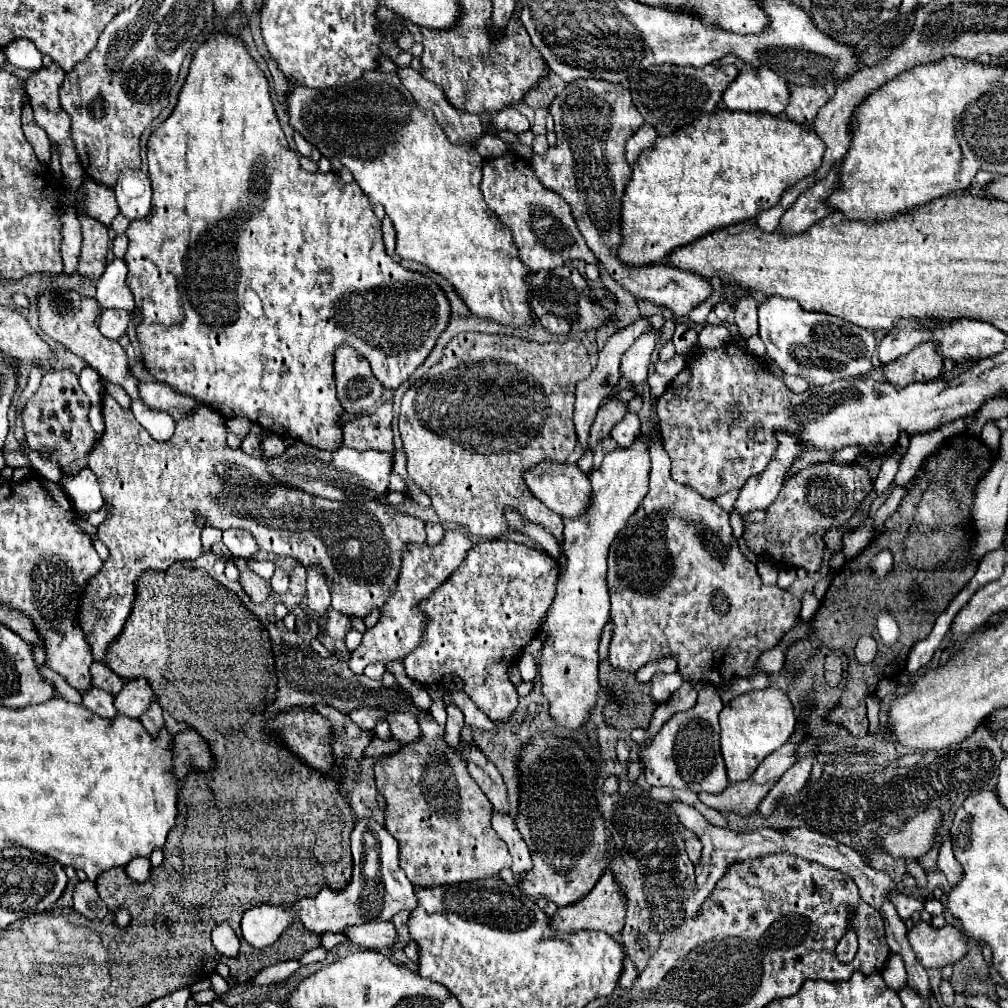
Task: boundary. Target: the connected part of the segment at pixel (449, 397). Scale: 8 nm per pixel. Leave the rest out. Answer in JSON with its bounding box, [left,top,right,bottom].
[400,332,592,548]

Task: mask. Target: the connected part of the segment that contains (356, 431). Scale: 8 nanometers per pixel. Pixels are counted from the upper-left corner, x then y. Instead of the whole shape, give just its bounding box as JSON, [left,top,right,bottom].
[344,400,394,455]

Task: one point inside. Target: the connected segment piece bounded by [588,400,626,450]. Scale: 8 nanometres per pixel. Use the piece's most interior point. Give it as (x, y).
(611, 413)

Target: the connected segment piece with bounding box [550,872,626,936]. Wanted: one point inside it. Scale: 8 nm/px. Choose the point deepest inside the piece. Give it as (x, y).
(603, 909)

